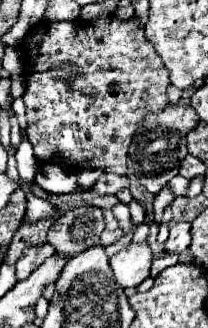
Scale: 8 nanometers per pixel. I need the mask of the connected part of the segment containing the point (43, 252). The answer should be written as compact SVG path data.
M42 243L42 245L34 245L34 247L28 247L24 251L24 255L18 259L16 263L16 273L18 273L18 281L26 279L36 267L40 267L50 255L54 255L54 249L48 245L48 243Z

